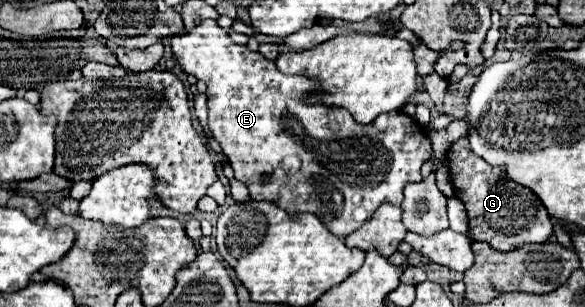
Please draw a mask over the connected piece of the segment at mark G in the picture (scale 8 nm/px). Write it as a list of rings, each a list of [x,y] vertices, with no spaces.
[[[469,139],[455,141],[447,151],[451,185],[455,195],[465,203],[469,215],[469,233],[473,241],[487,241],[493,249],[511,251],[527,243],[545,243],[551,235],[551,221],[545,205],[529,187],[503,179],[505,167],[489,165],[469,149]]]

